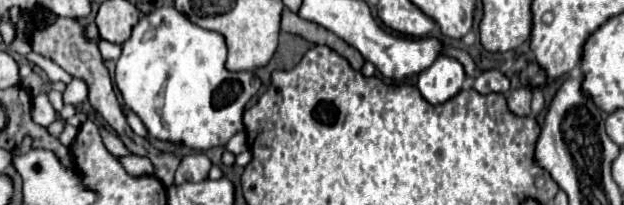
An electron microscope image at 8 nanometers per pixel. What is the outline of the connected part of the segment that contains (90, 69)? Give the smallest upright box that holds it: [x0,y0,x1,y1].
[28,17,180,187]

